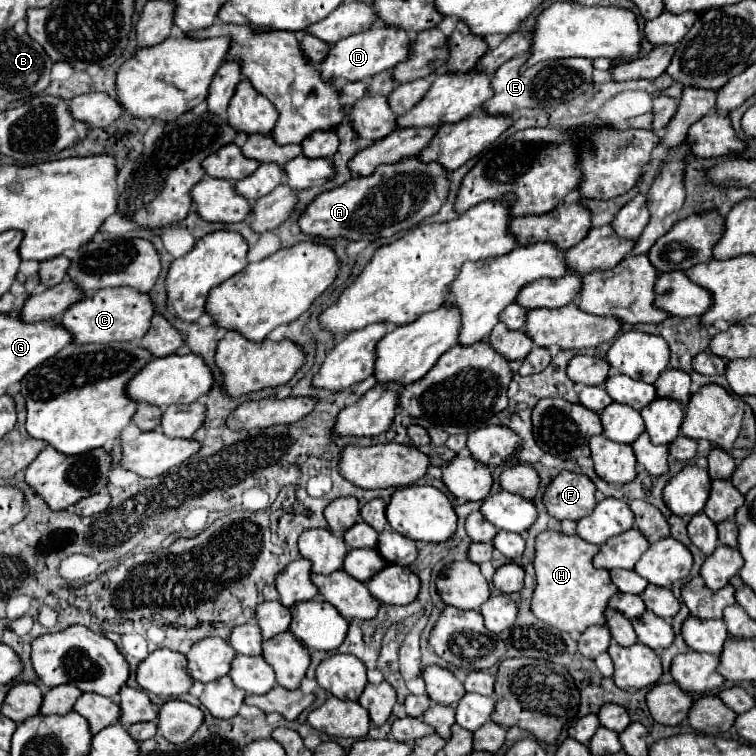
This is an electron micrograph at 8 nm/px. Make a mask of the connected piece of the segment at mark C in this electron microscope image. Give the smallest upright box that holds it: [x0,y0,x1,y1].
[60,288,156,344]

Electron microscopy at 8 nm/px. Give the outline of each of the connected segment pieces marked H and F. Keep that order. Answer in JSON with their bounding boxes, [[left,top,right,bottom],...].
[[530,532,618,632],[542,470,596,520]]

